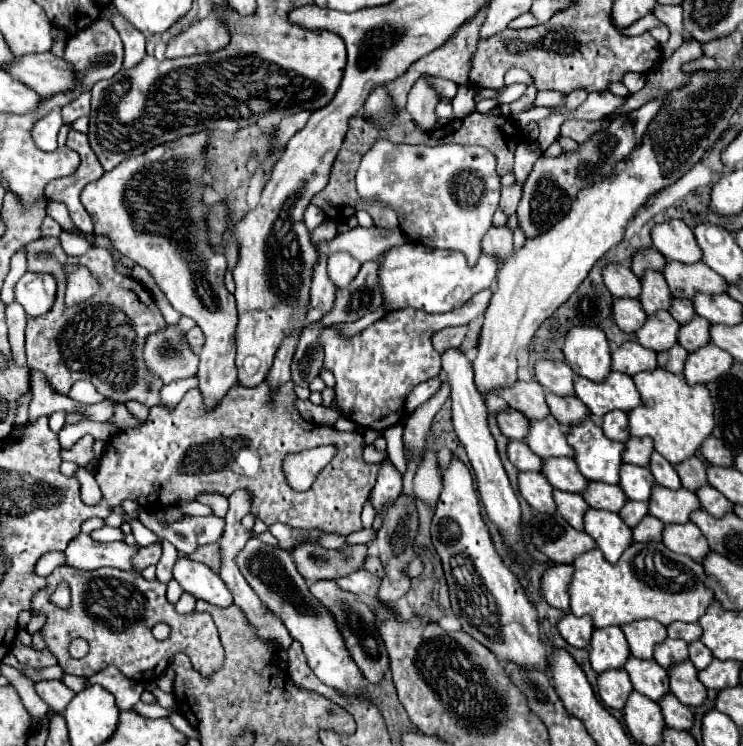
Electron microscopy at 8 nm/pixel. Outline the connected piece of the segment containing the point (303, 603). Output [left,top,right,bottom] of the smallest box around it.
[234,538,366,696]

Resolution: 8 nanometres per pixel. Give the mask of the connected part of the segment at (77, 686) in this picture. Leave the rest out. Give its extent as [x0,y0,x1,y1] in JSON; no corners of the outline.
[61,674,86,693]

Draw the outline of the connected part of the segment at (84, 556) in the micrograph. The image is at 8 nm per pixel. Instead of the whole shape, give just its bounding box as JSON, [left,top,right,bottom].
[64,534,138,570]

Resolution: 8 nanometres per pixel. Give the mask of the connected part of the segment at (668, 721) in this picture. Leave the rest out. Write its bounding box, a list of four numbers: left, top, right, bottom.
[658,692,694,730]

